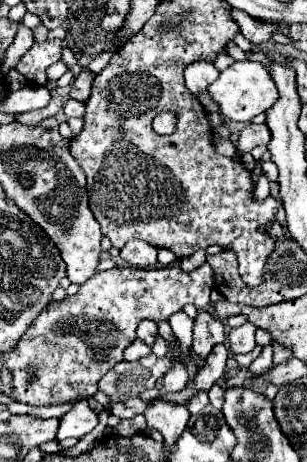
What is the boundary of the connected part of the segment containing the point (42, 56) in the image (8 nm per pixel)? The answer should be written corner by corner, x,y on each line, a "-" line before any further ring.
59,39
45,41
45,43
33,43
33,47
19,59
17,71
33,85
45,85
47,83
47,67
61,59
63,43

